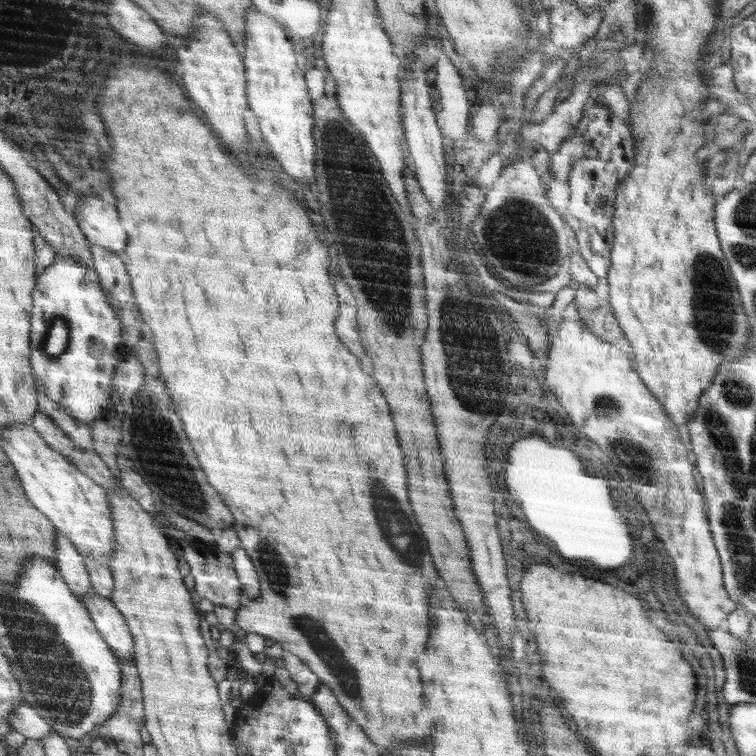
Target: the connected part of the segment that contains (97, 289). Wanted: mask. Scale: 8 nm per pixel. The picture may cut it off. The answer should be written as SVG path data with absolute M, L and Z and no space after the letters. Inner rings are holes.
M59 255L56 264L39 275L32 322L33 370L44 394L86 424L116 410L112 401L116 370L129 356L122 340L122 322L98 282L98 274L86 264Z

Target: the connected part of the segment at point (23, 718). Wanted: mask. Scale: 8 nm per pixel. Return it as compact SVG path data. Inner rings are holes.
M24 702L16 712L10 716L10 723L14 730L24 734L28 739L42 739L55 732L54 725L28 702Z

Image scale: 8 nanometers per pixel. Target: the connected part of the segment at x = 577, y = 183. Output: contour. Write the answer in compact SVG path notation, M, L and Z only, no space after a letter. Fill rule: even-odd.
M591 100L587 103L584 116L588 118L588 126L584 132L584 140L588 146L596 148L599 156L596 158L584 157L572 163L572 172L568 177L570 188L569 203L564 212L565 222L574 230L580 254L588 262L590 270L598 278L607 278L611 265L611 252L614 242L614 199L618 185L628 178L634 163L634 145L628 125L612 113L604 101Z

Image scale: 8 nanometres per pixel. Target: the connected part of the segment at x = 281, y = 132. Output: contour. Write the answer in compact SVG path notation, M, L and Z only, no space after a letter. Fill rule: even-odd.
M252 10L248 22L252 22L252 34L248 34L244 58L248 58L248 74L252 74L252 86L248 86L248 98L252 98L252 102L248 102L250 110L258 118L262 138L282 170L298 184L312 184L316 182L316 146L315 136L312 136L315 118L312 118L312 100L304 72L298 70L292 44L286 40L280 26L268 20L260 10Z

